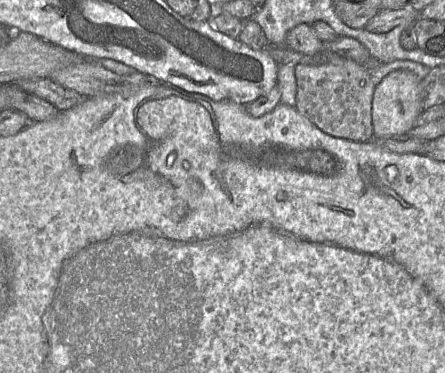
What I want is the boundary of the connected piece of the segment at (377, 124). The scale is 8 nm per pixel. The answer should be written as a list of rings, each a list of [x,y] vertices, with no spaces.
[[[400,69],[387,74],[375,86],[372,98],[373,139],[385,139],[409,133],[423,112],[420,81],[421,79],[413,72]]]

